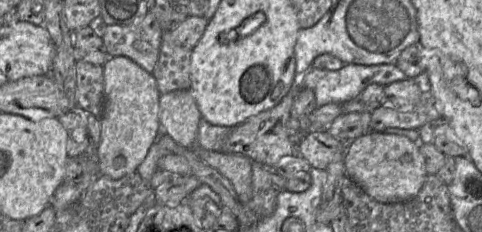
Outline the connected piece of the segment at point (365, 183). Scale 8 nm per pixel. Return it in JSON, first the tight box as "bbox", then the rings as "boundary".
{"bbox":[344,132,428,204],"boundary":[[[369,132],[347,144],[344,156],[346,175],[372,199],[383,204],[403,203],[418,195],[428,174],[419,143],[408,137]]]}

